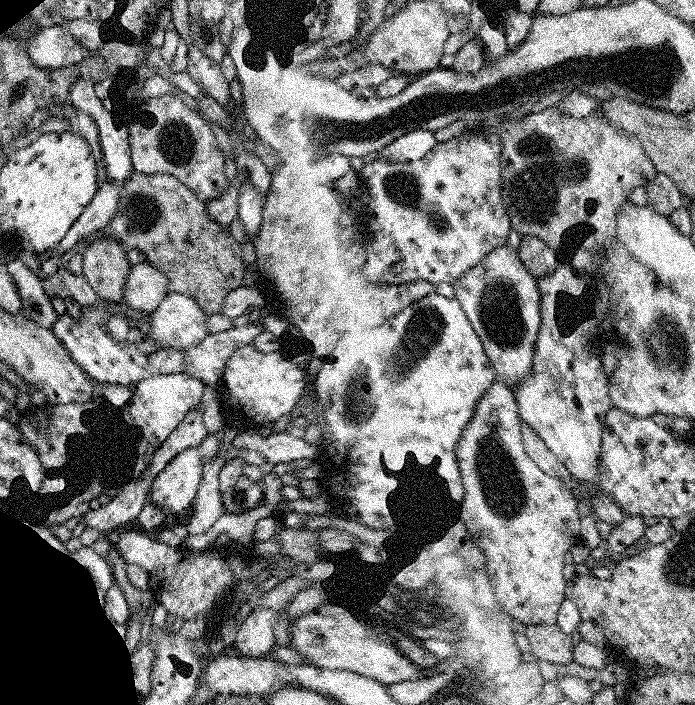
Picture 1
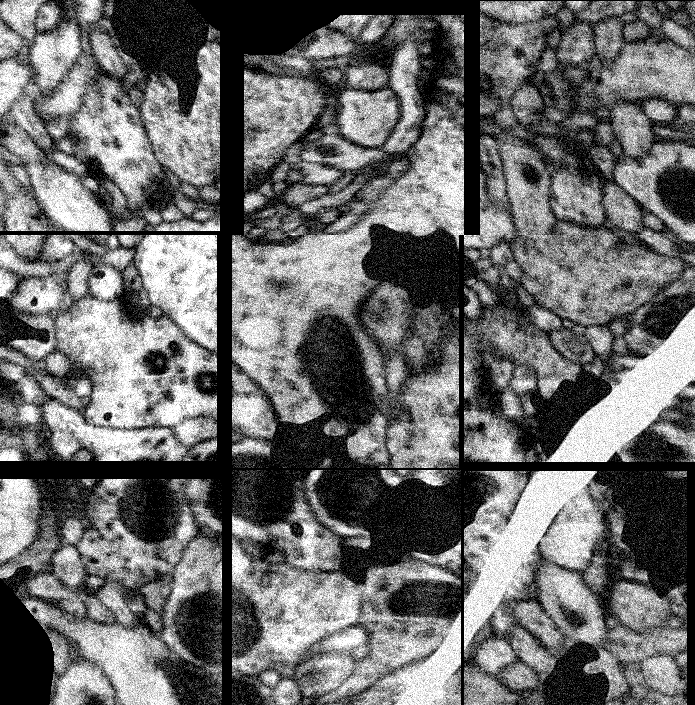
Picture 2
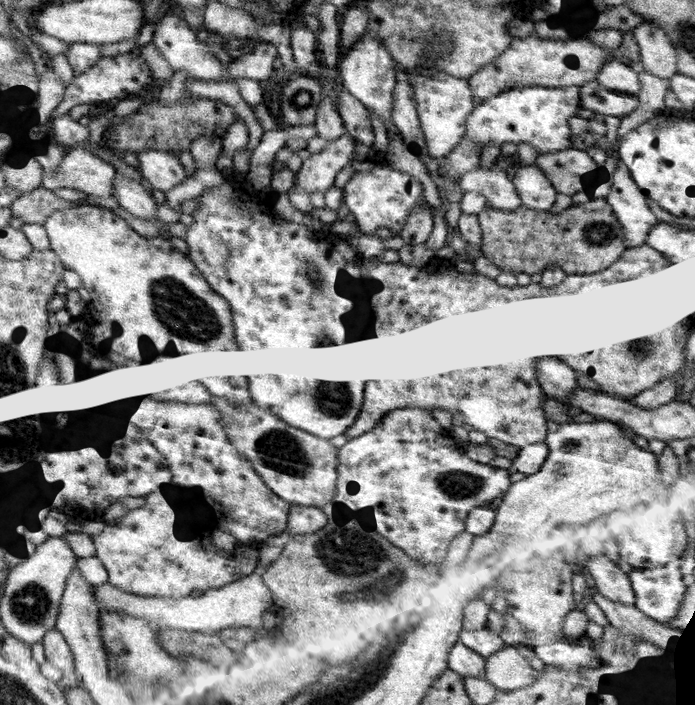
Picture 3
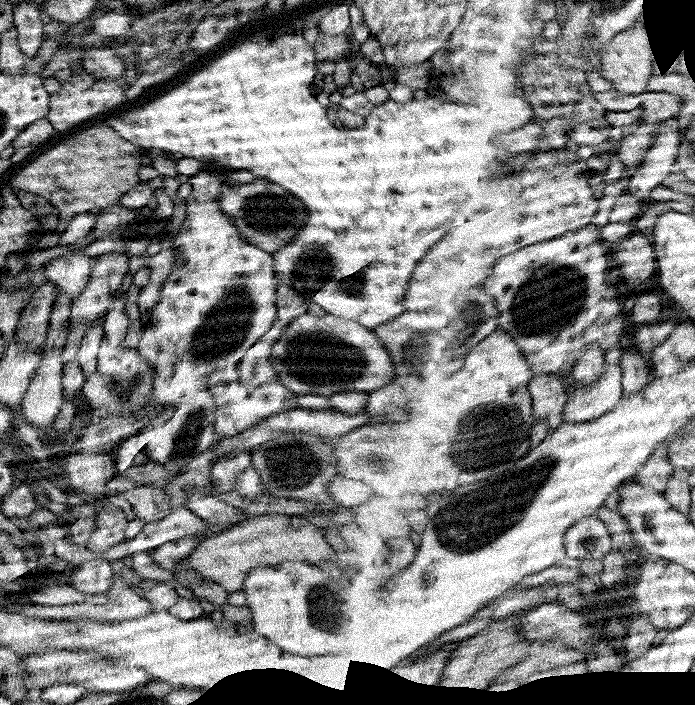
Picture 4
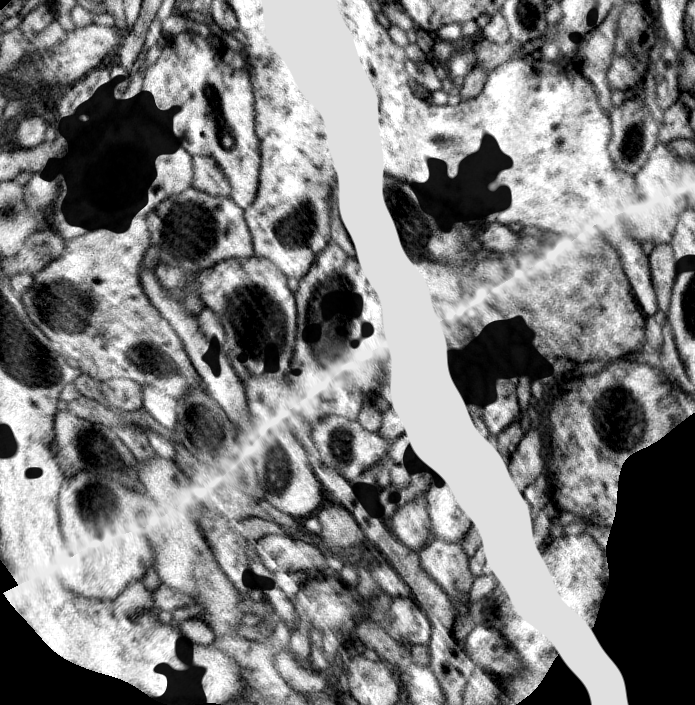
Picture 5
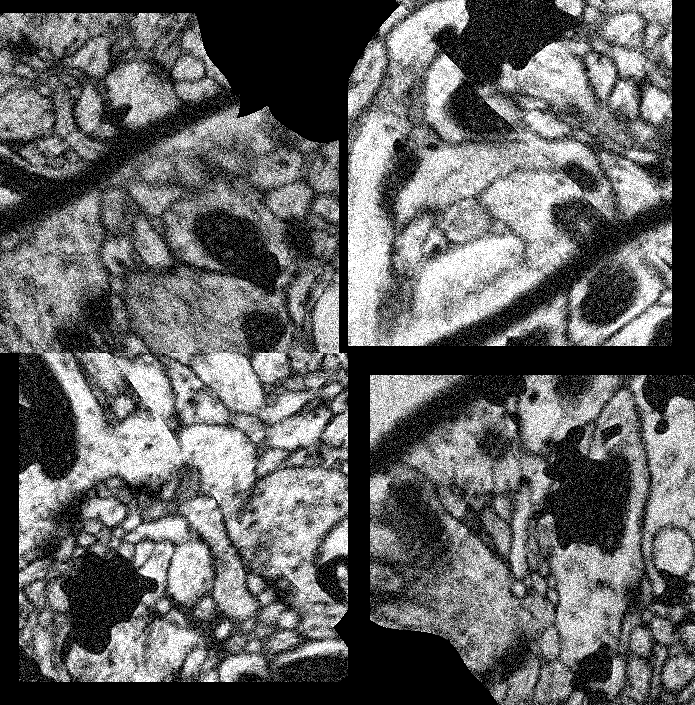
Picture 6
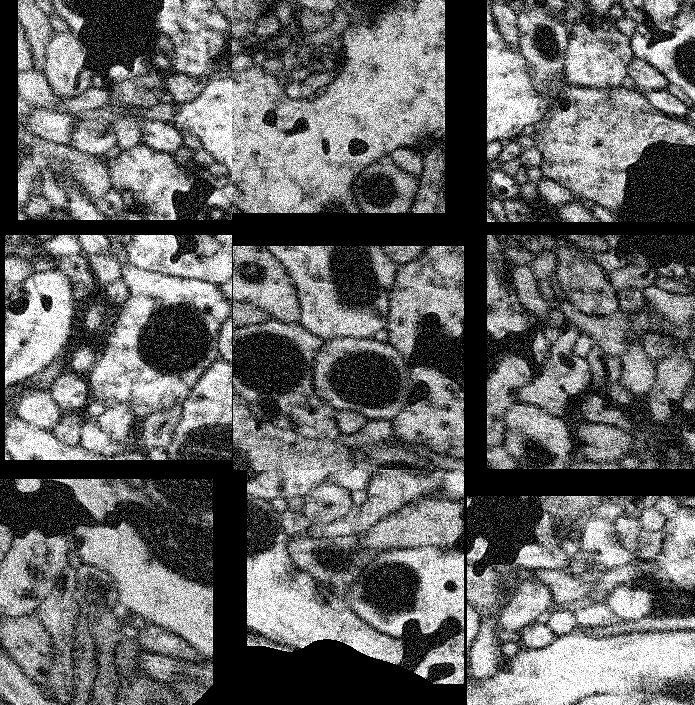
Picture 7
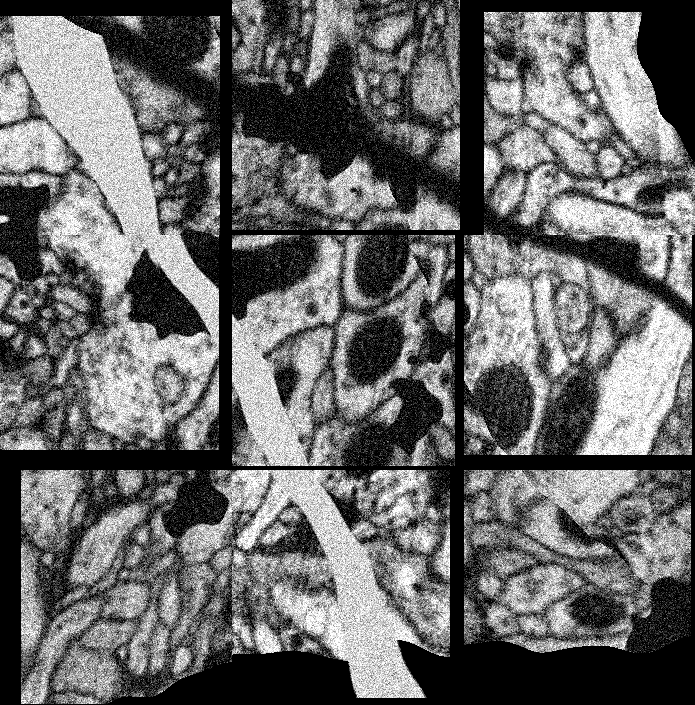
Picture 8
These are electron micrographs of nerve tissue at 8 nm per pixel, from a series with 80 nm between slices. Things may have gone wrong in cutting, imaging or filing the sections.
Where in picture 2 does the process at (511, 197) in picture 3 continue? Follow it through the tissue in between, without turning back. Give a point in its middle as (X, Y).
(525, 175)

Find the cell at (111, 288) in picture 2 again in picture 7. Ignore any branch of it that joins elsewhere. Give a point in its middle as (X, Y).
(163, 137)

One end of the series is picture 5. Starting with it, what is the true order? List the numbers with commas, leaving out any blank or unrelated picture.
5, 4, 7, 2, 8, 6, 1, 3

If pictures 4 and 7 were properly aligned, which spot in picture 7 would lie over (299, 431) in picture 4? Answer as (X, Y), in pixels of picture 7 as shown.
(395, 455)

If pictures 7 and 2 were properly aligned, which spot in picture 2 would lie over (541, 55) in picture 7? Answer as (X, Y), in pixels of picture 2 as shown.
(524, 179)

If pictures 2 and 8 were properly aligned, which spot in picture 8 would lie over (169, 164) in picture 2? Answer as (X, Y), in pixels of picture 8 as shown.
(20, 411)

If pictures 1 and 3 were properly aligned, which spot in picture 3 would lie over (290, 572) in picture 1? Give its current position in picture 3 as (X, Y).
(200, 93)

